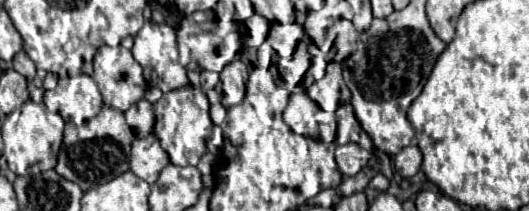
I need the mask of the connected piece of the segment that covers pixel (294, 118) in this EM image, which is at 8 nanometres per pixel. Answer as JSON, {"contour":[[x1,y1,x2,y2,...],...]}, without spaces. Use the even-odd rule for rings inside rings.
{"contour":[[305,91,291,93,289,105,287,105,285,113,283,113,283,121,295,133,301,133,301,135,311,137,311,139,319,139,319,123,317,121,323,117,321,113,325,113,327,121,331,121,331,117,333,117,336,136,337,120,335,114,323,111,320,107,317,107,317,103,313,103],[299,105,301,105,301,111,299,111]]}

